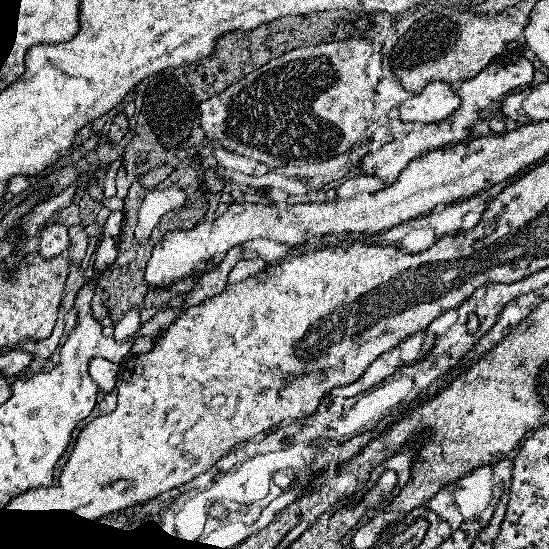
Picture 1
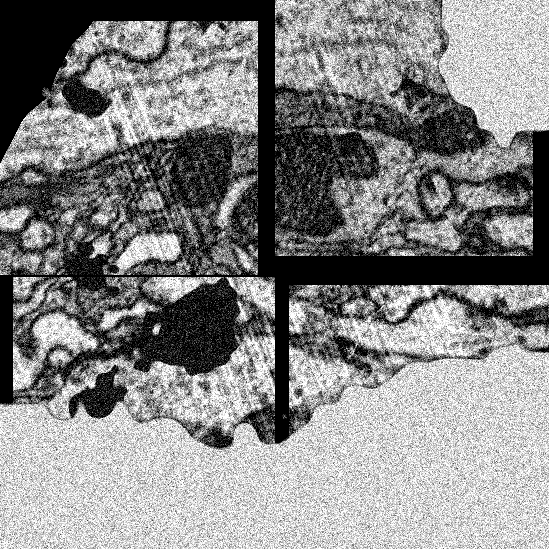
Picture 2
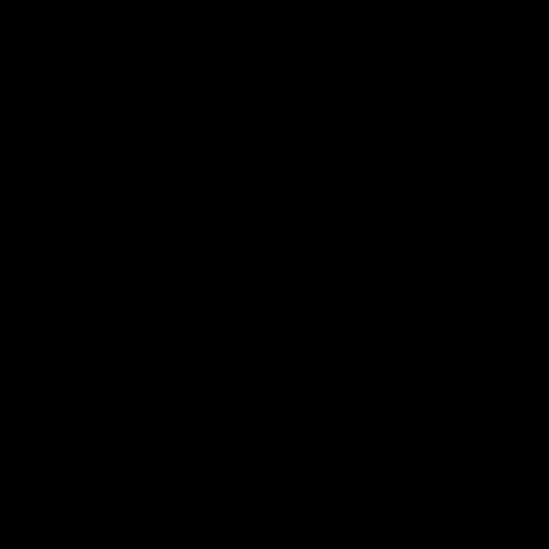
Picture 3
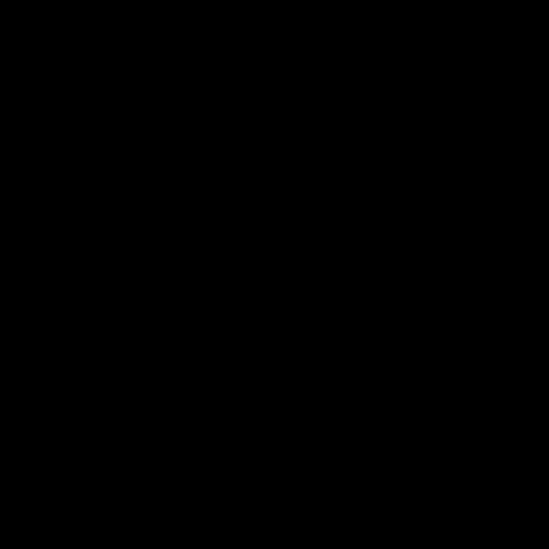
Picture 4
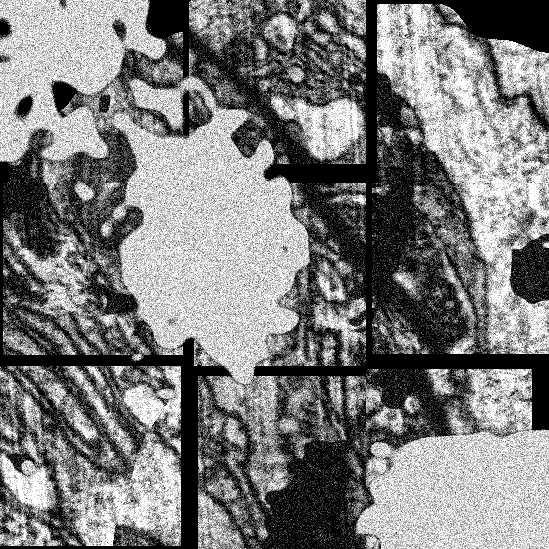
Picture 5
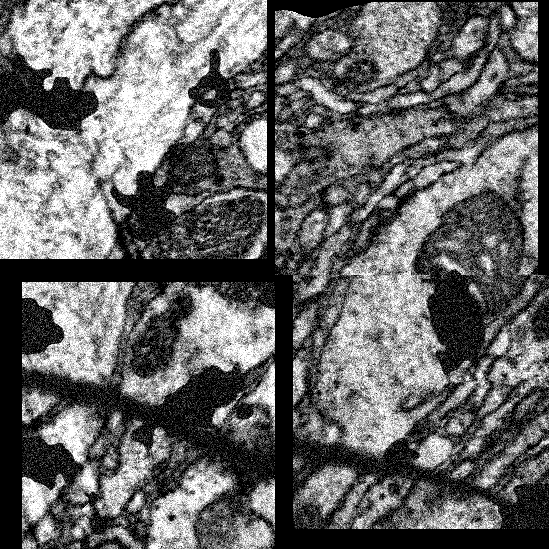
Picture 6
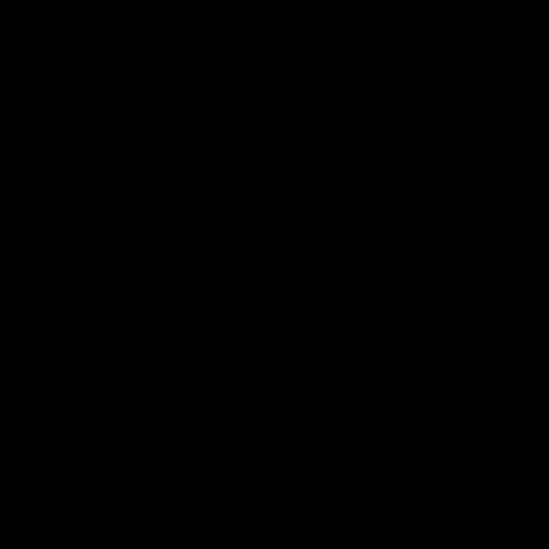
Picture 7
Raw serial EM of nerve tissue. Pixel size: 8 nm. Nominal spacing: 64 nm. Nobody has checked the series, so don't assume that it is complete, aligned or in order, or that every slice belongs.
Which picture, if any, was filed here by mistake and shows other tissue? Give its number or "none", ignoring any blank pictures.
none

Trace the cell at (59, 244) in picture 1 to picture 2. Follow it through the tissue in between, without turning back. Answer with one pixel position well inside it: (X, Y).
(39, 233)

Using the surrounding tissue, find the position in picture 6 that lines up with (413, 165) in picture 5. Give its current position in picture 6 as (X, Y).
(190, 154)

